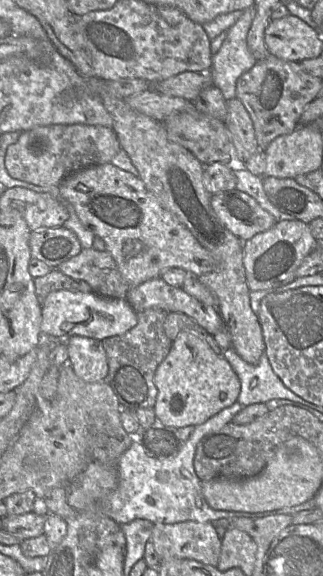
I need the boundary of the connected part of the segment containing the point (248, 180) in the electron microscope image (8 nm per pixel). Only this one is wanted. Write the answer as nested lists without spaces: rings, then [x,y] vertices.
[[[234,164],[230,165],[236,176],[236,190],[242,191],[254,198],[257,203],[266,211],[268,211],[277,221],[278,220],[297,220],[291,215],[283,213],[275,208],[263,188],[262,178],[260,176],[253,175],[244,166]]]

